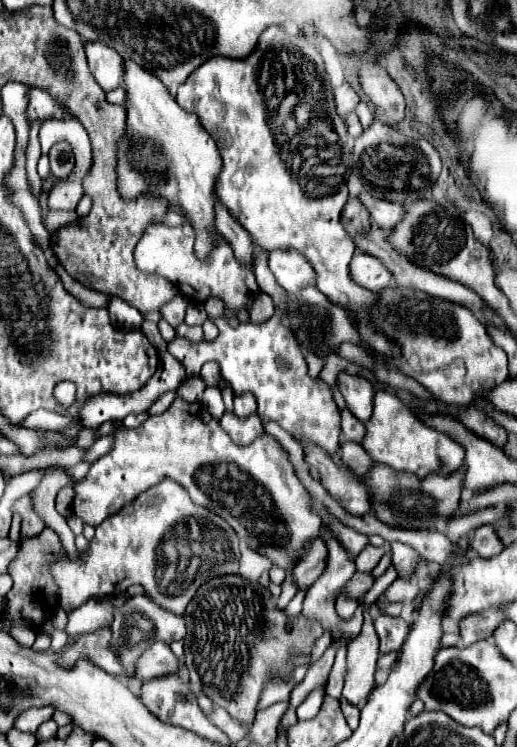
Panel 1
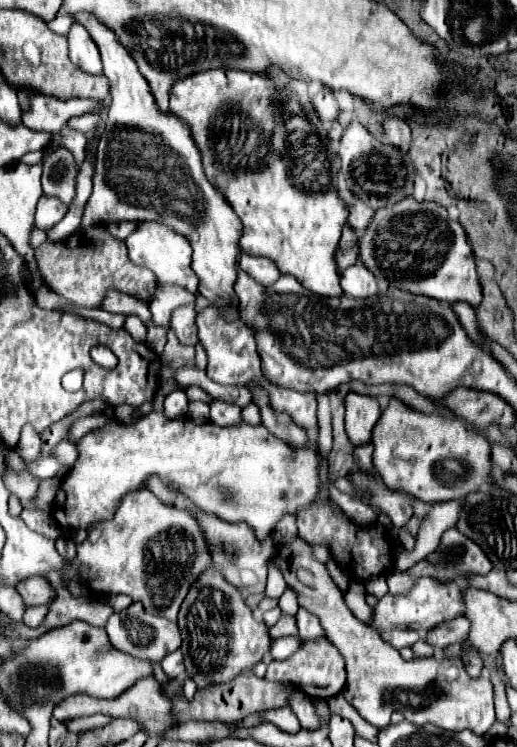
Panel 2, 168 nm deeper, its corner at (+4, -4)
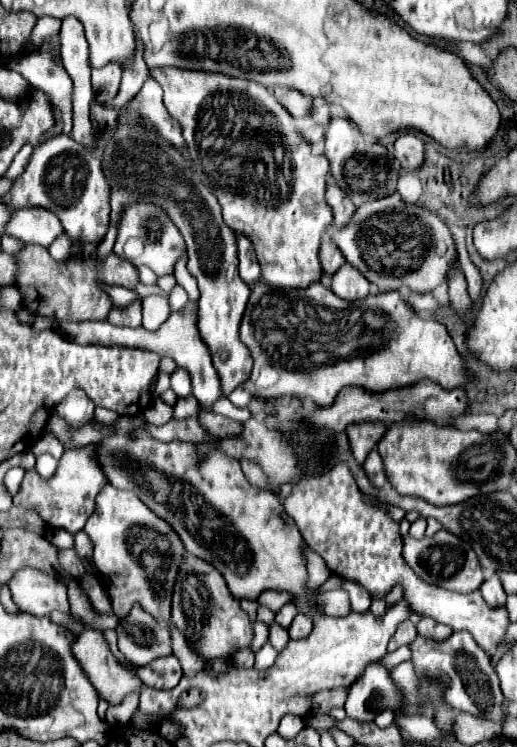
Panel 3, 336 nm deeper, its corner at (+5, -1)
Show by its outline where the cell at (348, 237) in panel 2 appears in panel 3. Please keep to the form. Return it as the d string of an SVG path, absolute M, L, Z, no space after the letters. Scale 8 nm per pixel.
M325 240L321 244L321 250L319 250L319 260L321 260L321 266L323 266L323 272L327 276L335 274L347 260L345 256L341 254L341 250L331 242L331 240Z

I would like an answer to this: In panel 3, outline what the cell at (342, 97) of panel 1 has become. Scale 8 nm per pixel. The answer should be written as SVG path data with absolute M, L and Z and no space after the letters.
M293 90L289 92L287 96L283 96L279 102L285 104L285 108L295 116L295 118L303 118L303 116L309 116L311 114L311 108L313 108L313 98Z

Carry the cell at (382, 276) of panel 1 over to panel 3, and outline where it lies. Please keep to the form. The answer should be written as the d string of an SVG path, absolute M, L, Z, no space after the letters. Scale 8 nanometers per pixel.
M351 264L341 266L335 274L333 274L333 284L331 290L343 298L343 300L363 300L369 294L369 280L357 272L357 268L353 268Z

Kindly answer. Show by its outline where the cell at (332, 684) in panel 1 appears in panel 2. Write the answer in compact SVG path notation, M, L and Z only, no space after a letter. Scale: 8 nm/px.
M282 637L278 641L272 641L270 645L270 657L272 659L286 659L300 647L298 637Z

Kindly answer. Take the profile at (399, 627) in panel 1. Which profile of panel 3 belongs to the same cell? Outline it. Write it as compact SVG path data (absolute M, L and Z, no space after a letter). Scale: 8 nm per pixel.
M403 622L403 624L399 624L397 632L391 636L389 646L387 646L387 652L395 652L399 646L403 646L403 644L411 644L415 638L417 638L415 624L413 624L413 622Z

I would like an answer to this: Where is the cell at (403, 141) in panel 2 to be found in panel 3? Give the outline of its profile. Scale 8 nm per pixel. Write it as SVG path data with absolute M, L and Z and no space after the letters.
M413 132L399 134L393 148L393 156L403 168L419 168L423 164L423 140Z

